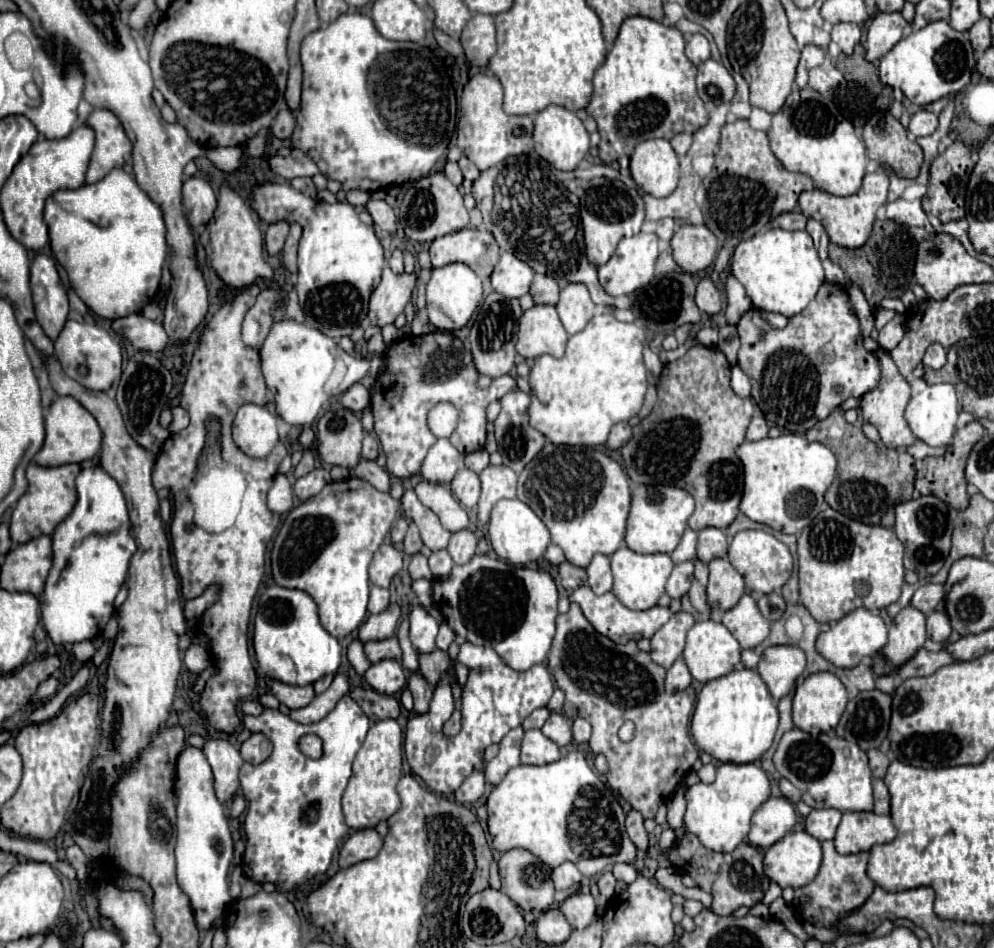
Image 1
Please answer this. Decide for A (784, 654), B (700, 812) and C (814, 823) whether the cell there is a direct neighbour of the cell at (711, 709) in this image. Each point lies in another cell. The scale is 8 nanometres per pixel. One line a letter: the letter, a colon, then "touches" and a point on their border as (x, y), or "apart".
A: touches (766, 686)
B: touches (738, 762)
C: apart

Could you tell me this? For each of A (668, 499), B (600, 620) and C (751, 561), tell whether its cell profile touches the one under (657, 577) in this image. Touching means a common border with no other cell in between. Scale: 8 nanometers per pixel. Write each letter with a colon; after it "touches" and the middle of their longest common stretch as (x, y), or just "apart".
A: touches (641, 553)
B: touches (630, 607)
C: apart

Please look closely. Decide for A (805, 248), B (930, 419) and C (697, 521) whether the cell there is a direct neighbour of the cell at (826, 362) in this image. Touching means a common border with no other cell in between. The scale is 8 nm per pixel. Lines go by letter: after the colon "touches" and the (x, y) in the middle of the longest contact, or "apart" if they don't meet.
A: touches (809, 302)
B: apart
C: touches (753, 403)

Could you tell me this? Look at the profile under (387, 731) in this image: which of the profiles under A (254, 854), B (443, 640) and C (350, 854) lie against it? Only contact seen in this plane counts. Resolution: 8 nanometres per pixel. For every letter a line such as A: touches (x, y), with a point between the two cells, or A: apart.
A: touches (349, 780)
B: apart
C: touches (363, 828)

